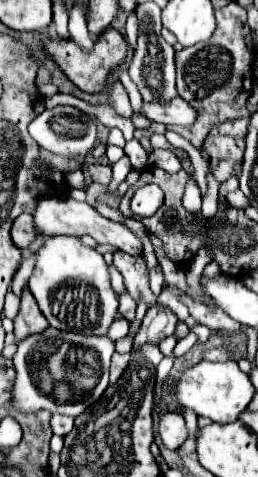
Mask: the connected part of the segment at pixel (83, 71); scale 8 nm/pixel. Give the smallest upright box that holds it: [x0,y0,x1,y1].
[45,28,127,92]

